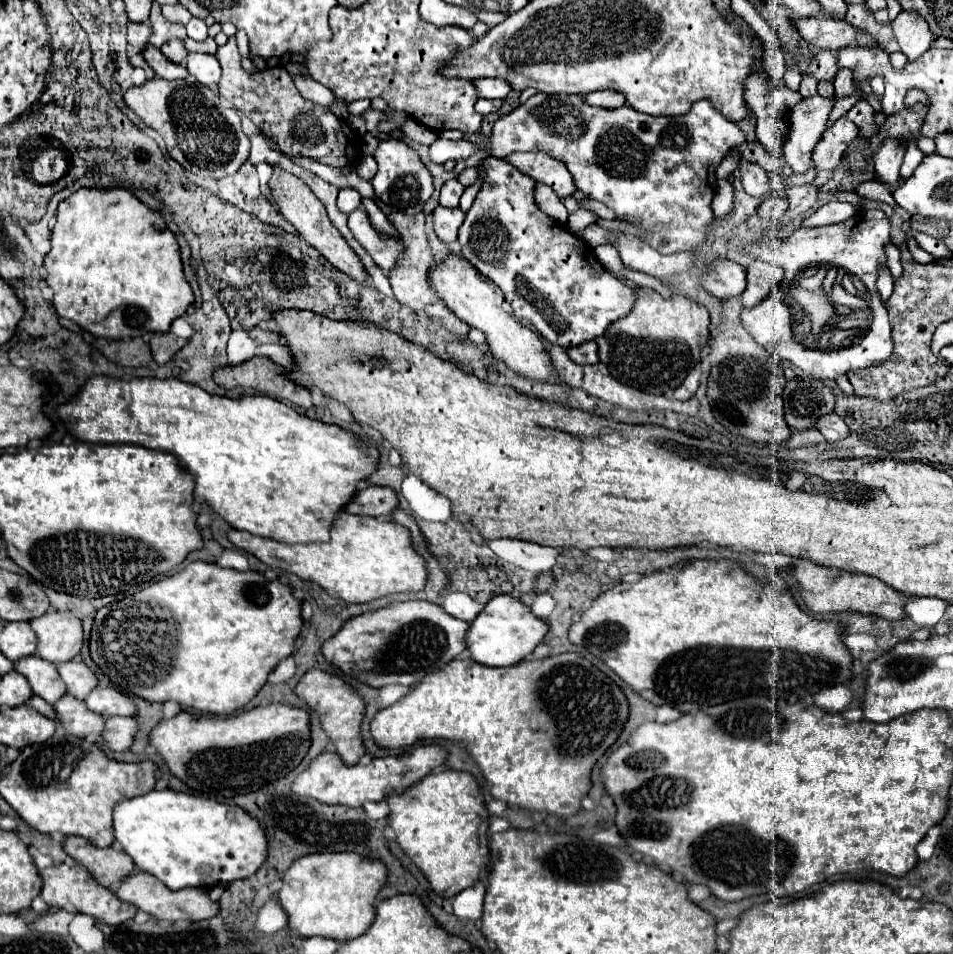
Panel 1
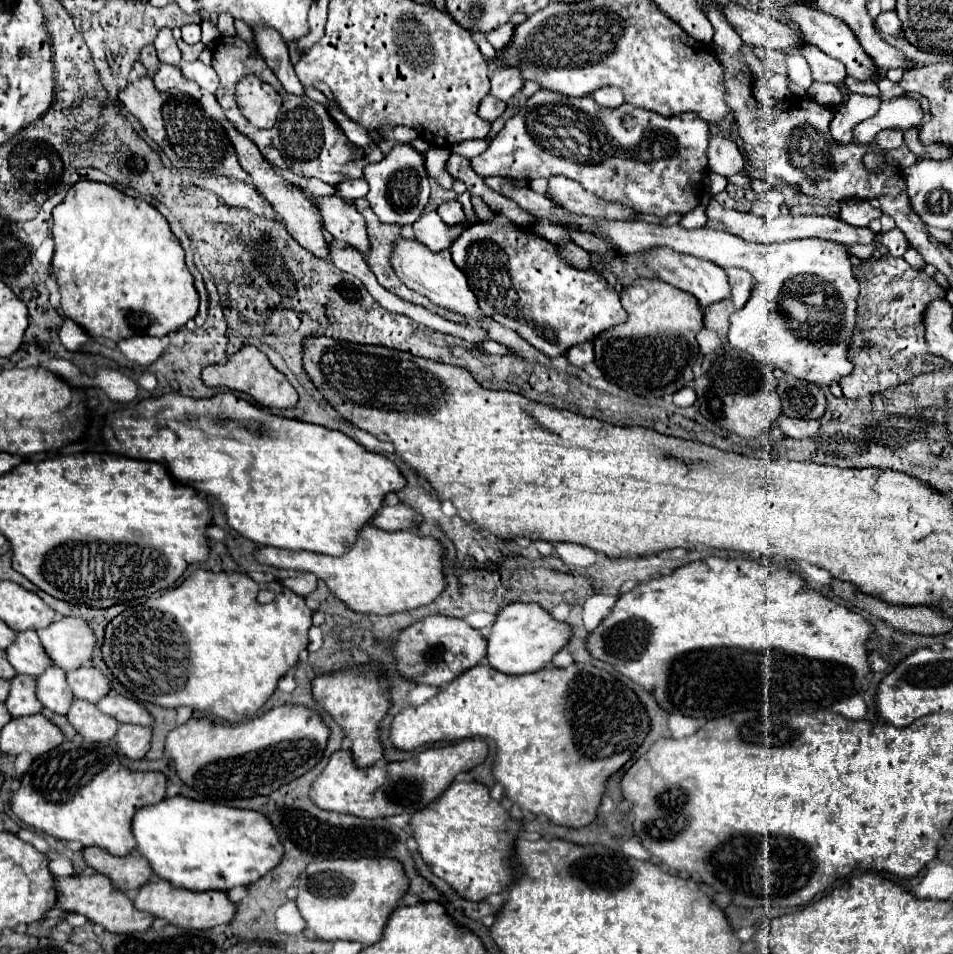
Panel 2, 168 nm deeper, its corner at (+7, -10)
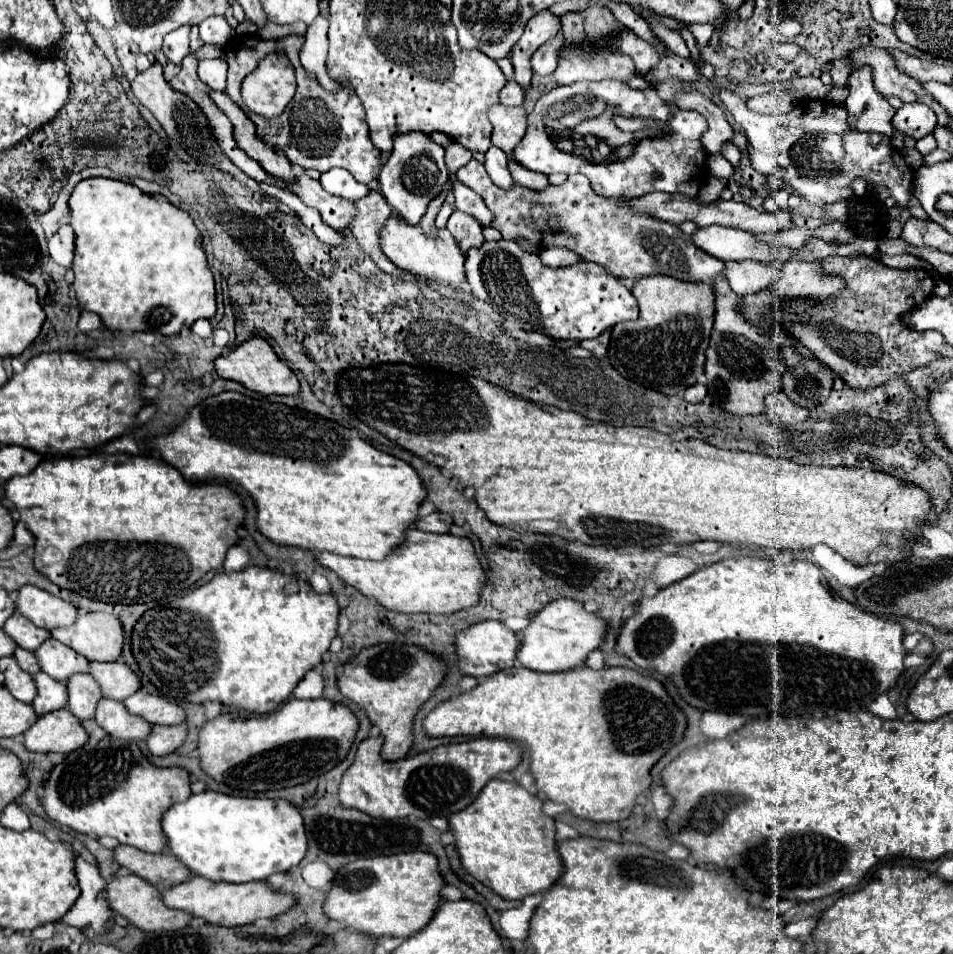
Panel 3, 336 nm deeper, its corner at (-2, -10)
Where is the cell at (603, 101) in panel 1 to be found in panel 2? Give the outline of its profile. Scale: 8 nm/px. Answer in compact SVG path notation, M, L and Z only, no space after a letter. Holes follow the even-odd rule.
M612 86L598 88L592 96L600 106L606 106L606 108L618 108L624 102L624 94L620 92L620 88L612 88Z

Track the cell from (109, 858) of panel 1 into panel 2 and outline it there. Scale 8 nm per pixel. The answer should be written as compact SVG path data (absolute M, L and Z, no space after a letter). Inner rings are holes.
M84 848L84 858L88 866L92 866L96 872L110 876L116 888L128 892L142 888L152 876L152 868L148 868L148 862L140 858L138 854L128 856L112 856L110 852L104 852L104 848Z

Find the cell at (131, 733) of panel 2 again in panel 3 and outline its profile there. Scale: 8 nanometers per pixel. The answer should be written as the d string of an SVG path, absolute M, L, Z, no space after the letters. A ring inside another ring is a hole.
M179 724L179 726L153 726L149 736L147 736L147 750L151 756L163 756L173 752L175 748L179 748L185 740L187 734L187 726Z

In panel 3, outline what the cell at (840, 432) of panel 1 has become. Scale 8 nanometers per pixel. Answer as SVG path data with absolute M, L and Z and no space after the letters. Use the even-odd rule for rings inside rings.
M775 392L773 396L767 398L767 416L773 422L781 422L781 424L799 424L799 422L807 422L809 420L809 410L793 404L785 392Z

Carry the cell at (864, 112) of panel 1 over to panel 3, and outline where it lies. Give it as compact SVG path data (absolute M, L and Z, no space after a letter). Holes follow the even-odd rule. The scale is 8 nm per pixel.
M913 102L913 104L903 104L895 116L891 118L891 126L915 140L931 134L935 130L935 112L921 104L921 102Z

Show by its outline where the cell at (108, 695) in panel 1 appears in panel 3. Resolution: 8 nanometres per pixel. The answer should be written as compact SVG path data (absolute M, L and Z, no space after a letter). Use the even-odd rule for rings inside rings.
M135 692L133 696L125 698L123 704L131 714L147 720L149 724L175 726L175 724L181 724L185 720L185 712L181 706L167 702L161 696L147 694L147 692Z

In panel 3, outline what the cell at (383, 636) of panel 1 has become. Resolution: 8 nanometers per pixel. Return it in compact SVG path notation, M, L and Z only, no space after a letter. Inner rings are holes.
M483 620L479 624L471 624L455 634L455 654L457 654L457 668L463 676L485 678L497 670L511 668L513 656L517 652L517 636L513 630L505 628L497 620Z

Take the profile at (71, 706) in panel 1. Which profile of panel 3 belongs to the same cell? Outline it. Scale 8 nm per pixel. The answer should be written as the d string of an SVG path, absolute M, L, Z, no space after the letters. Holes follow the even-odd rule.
M101 698L95 710L95 722L112 738L127 741L145 740L151 724L127 712L123 702Z

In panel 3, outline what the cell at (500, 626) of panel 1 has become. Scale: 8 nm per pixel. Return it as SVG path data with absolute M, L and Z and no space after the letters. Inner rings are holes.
M557 598L535 612L529 626L519 632L519 650L515 662L535 672L571 670L575 666L581 666L591 650L599 648L599 644L603 642L603 634L605 622L597 614L585 612L583 606L575 600Z

